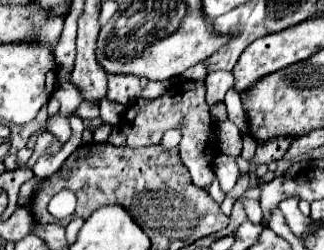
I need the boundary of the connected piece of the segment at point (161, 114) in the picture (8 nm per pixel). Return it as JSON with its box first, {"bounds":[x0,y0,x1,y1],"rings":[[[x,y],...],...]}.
{"bounds":[120,81,214,187],"rings":[[[194,81],[190,83],[190,91],[174,91],[168,89],[162,97],[158,99],[138,99],[134,105],[128,107],[128,111],[122,117],[120,131],[126,135],[126,145],[128,147],[142,147],[142,145],[152,145],[162,139],[162,135],[168,129],[178,129],[182,133],[180,141],[180,159],[188,167],[190,177],[194,185],[198,187],[208,187],[214,181],[214,123],[210,117],[210,105],[206,103],[204,95],[204,81]]]}

